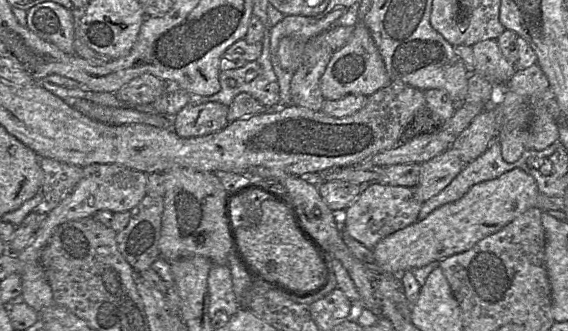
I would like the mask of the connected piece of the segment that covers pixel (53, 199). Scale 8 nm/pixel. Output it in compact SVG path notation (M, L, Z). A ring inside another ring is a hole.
M42 157L40 166L43 173L43 181L40 193L43 196L42 207L45 211L38 210L37 213L48 212L55 208L78 184L81 179L83 169L76 165L60 162L55 159Z

